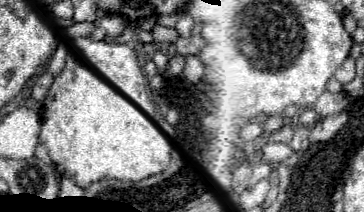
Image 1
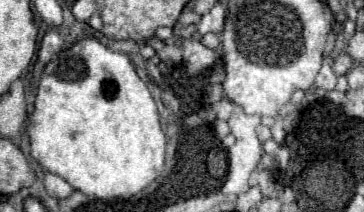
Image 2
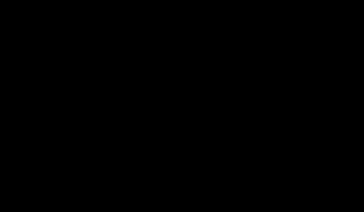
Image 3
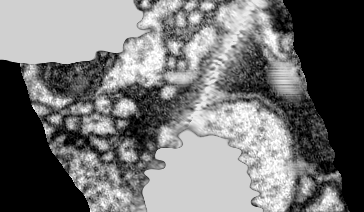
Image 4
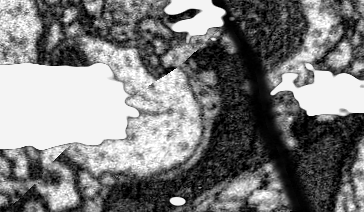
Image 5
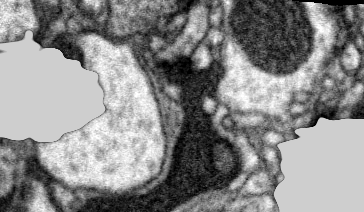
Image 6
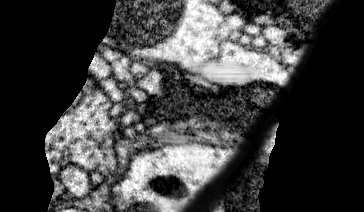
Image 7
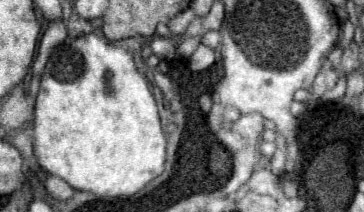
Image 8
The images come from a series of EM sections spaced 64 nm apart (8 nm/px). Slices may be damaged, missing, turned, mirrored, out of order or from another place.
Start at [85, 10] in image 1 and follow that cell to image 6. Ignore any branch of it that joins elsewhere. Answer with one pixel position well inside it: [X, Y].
[93, 0]

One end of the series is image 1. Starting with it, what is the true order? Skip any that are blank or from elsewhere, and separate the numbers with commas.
1, 5, 6, 4, 8, 7, 2

